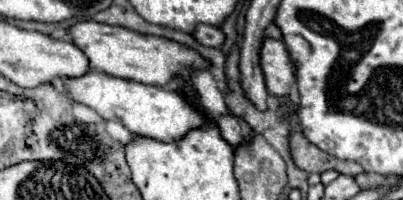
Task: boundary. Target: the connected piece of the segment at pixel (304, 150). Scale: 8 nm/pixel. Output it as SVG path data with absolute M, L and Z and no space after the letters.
M292 132L290 136L290 152L292 152L292 160L294 164L304 170L304 172L326 172L326 170L338 170L340 174L346 176L356 176L360 174L360 166L352 160L336 160L334 156L322 152L320 148L316 148L312 142L308 142L304 138L304 134L300 132Z

